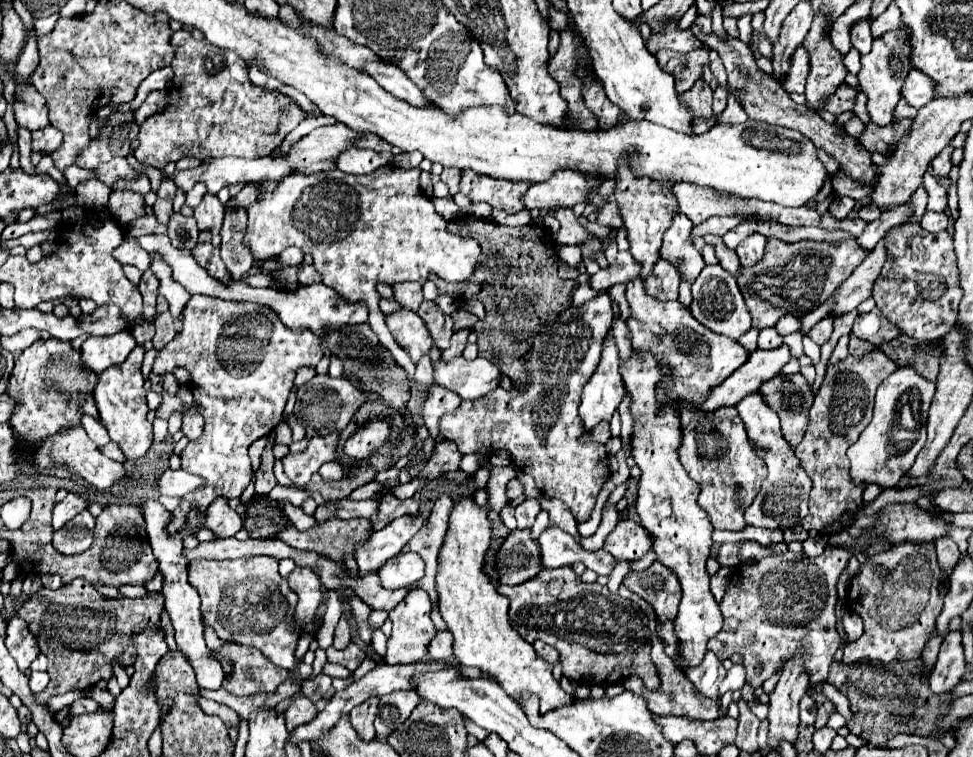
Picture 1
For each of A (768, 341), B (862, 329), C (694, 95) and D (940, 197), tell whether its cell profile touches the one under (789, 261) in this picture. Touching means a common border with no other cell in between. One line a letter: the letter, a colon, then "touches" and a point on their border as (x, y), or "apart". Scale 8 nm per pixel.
A: touches (766, 327)
B: apart
C: apart
D: apart

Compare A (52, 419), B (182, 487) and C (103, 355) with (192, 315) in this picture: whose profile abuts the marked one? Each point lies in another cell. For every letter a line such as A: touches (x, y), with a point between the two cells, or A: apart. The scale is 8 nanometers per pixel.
A: apart
B: touches (194, 475)
C: apart

